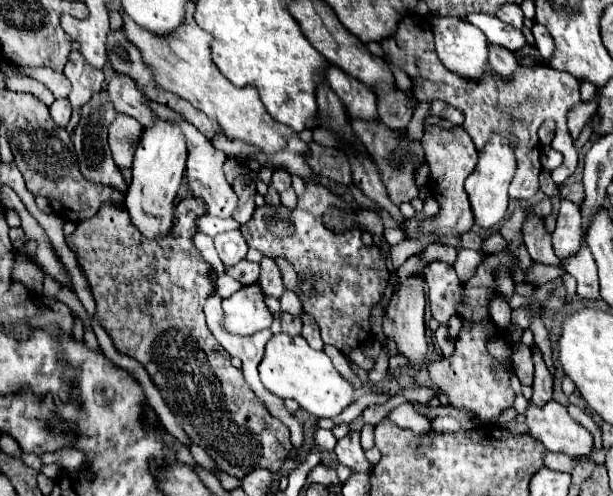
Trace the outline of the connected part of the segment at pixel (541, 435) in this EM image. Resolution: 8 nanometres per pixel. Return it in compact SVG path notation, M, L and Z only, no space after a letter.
M528 401L524 413L528 433L540 441L552 453L564 453L568 457L580 457L592 451L592 435L580 423L576 423L564 405L548 401L544 407Z

